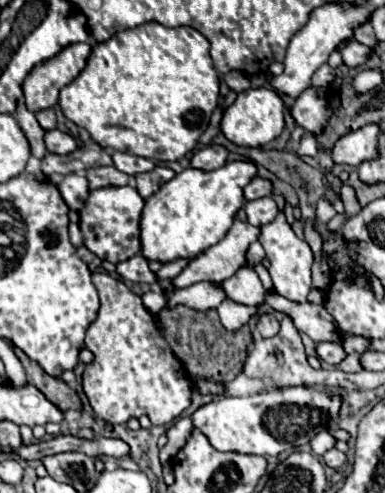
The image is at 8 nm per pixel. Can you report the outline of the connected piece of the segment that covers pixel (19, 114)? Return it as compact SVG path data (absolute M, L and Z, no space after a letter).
M24 101L18 103L18 109L16 109L16 121L18 121L18 125L22 127L22 131L24 131L26 137L28 137L28 143L30 143L30 147L32 147L32 155L38 157L38 159L42 159L42 157L46 155L44 131L42 131L42 127L40 127L40 123L36 121L36 115L30 113L30 111L26 109Z

